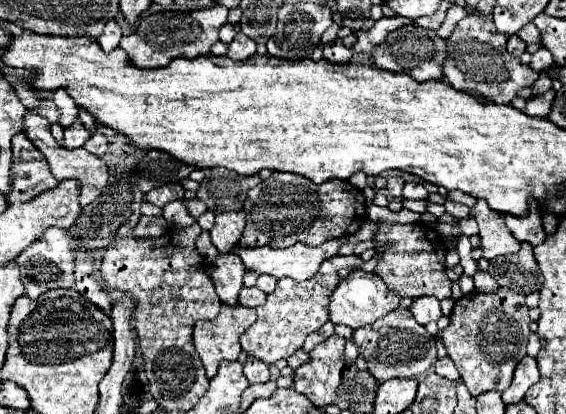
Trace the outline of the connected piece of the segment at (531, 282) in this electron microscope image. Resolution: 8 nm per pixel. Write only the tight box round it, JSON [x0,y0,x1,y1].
[487,257,543,295]

